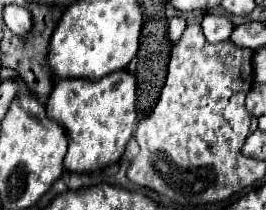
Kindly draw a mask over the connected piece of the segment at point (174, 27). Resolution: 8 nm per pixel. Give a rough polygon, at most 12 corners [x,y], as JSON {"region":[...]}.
{"region":[[175,16],[169,20],[169,36],[173,42],[185,30],[185,18]]}

